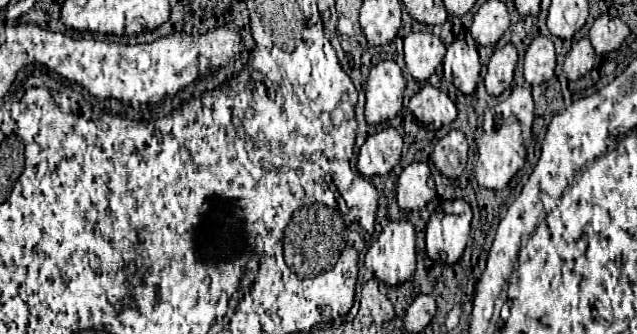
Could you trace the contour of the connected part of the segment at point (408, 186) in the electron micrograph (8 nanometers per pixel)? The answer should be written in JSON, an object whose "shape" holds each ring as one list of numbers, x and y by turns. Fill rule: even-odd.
{"shape":[[411,163,397,181,397,205,401,211,419,211,435,197,433,175,427,163]]}

